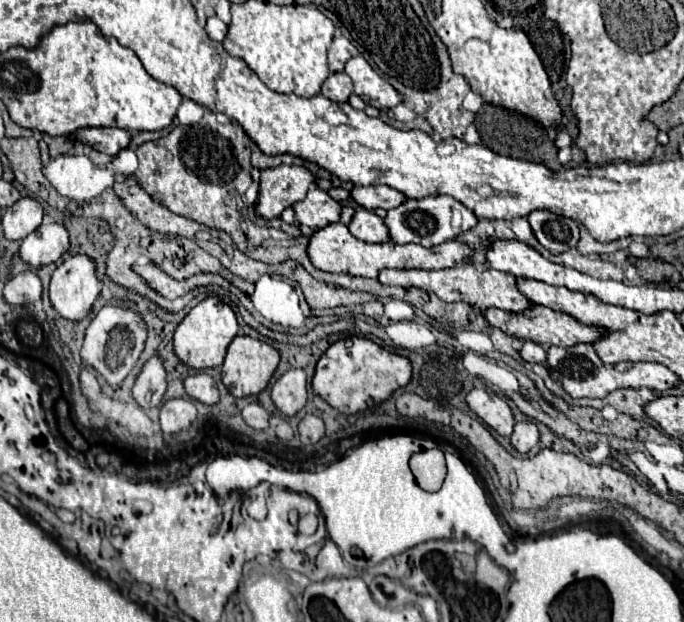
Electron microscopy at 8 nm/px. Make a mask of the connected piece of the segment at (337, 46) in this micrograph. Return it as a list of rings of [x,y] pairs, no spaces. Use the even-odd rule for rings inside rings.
[[[336,36],[328,50],[330,72],[344,72],[344,64],[356,54],[358,54],[358,50],[350,44],[350,40],[346,40],[344,36]]]

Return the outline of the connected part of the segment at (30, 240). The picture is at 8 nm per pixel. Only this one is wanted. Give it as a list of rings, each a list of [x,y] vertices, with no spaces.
[[[40,224],[30,236],[22,240],[20,258],[26,264],[38,268],[44,264],[58,262],[60,256],[68,252],[68,246],[68,232],[62,224]]]

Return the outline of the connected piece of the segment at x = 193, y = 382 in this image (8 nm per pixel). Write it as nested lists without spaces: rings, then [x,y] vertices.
[[[198,372],[194,376],[188,376],[184,380],[184,386],[186,386],[186,392],[192,400],[198,400],[206,406],[212,406],[212,404],[218,404],[218,388],[216,388],[216,382],[204,374],[204,372]]]

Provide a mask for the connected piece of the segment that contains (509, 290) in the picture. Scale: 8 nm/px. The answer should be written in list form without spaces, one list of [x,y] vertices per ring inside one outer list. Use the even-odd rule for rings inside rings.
[[[460,262],[452,268],[444,270],[380,270],[378,272],[378,282],[386,286],[402,286],[402,288],[420,288],[426,292],[434,292],[438,298],[444,302],[468,302],[470,306],[478,310],[486,308],[500,308],[508,312],[522,312],[524,308],[530,306],[528,298],[516,290],[516,278],[512,274],[504,274],[498,270],[484,270],[480,272],[472,264]]]

